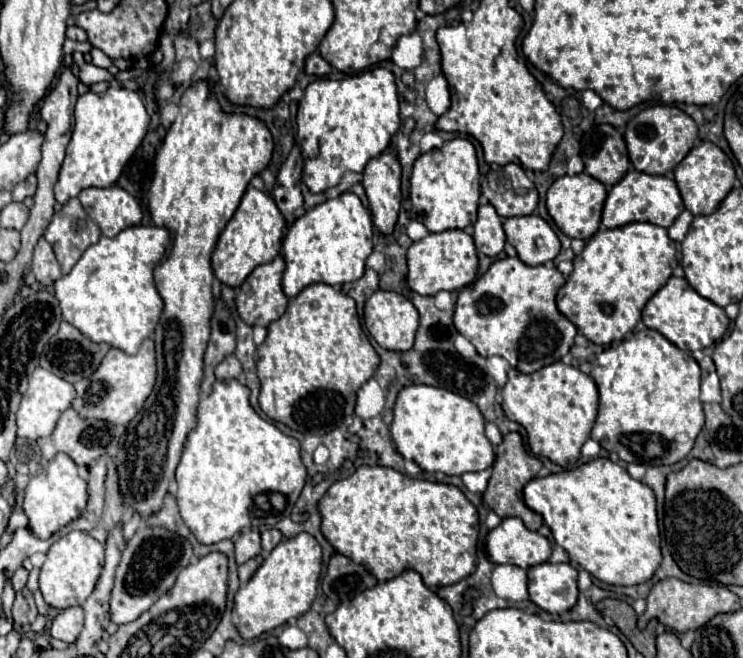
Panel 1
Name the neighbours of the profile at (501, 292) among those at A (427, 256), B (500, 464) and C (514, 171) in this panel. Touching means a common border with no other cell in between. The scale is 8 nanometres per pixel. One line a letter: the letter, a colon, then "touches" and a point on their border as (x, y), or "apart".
A: touches (465, 286)
B: apart
C: apart

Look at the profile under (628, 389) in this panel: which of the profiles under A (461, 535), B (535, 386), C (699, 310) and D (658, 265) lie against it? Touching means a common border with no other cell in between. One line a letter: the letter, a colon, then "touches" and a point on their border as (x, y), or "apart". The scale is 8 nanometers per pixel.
A: apart
B: touches (598, 402)
C: touches (667, 339)
D: touches (618, 341)

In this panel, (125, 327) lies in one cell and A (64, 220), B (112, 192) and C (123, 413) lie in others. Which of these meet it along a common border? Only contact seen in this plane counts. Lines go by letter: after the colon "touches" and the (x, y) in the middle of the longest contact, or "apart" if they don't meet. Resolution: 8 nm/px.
A: touches (81, 255)
B: touches (120, 232)
C: touches (126, 352)

